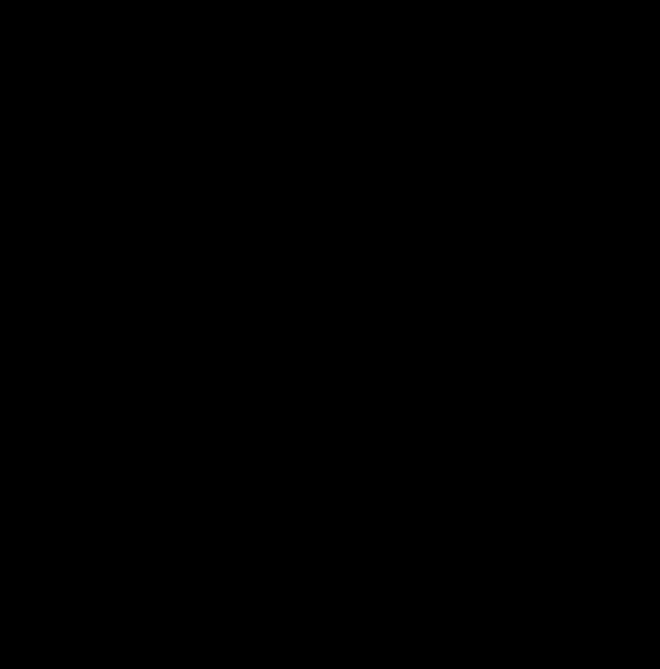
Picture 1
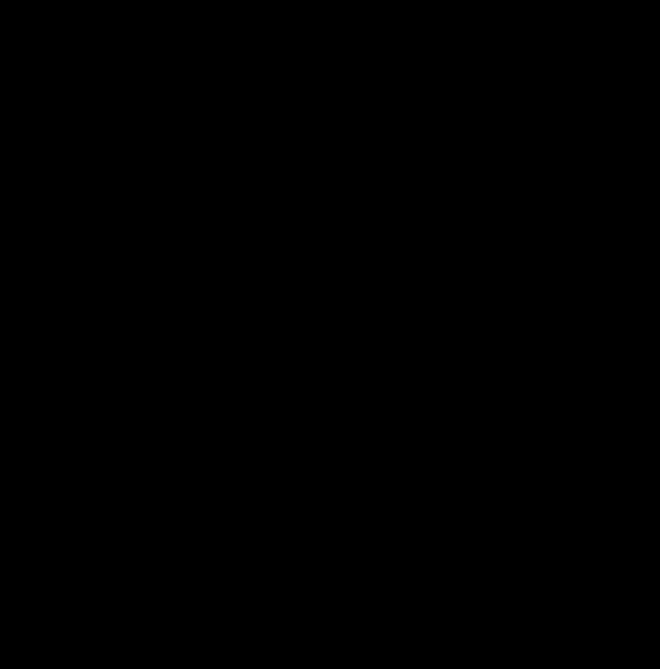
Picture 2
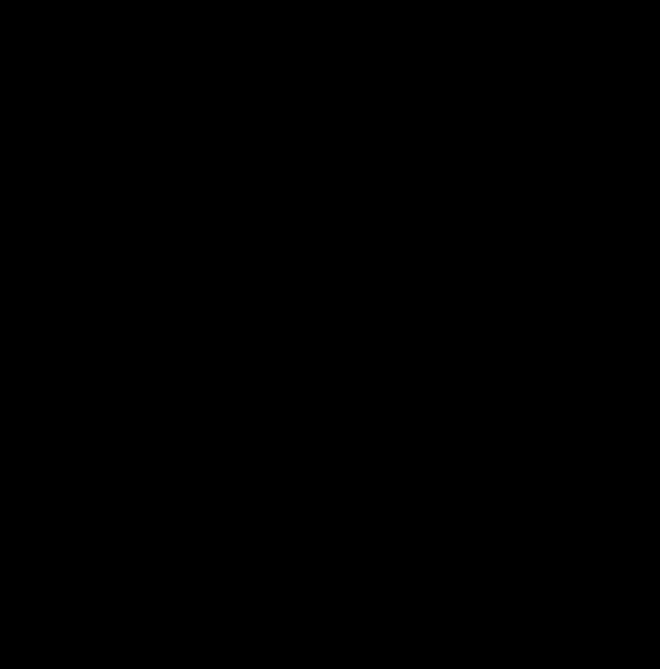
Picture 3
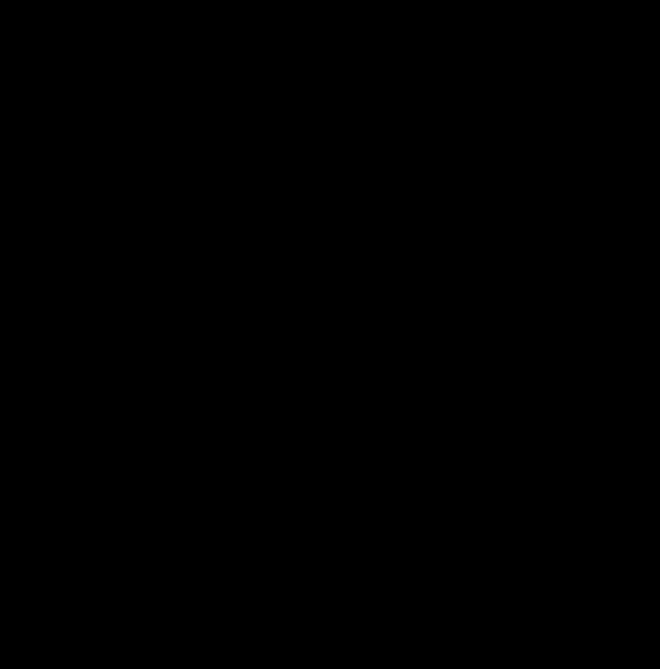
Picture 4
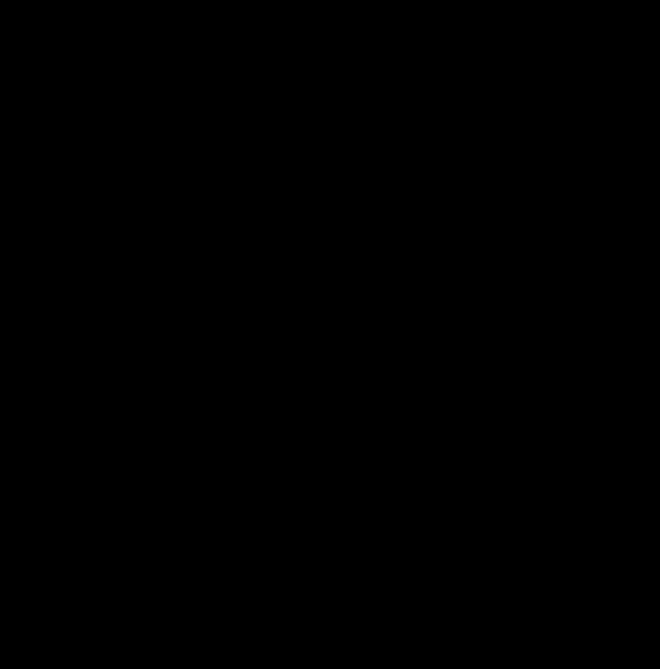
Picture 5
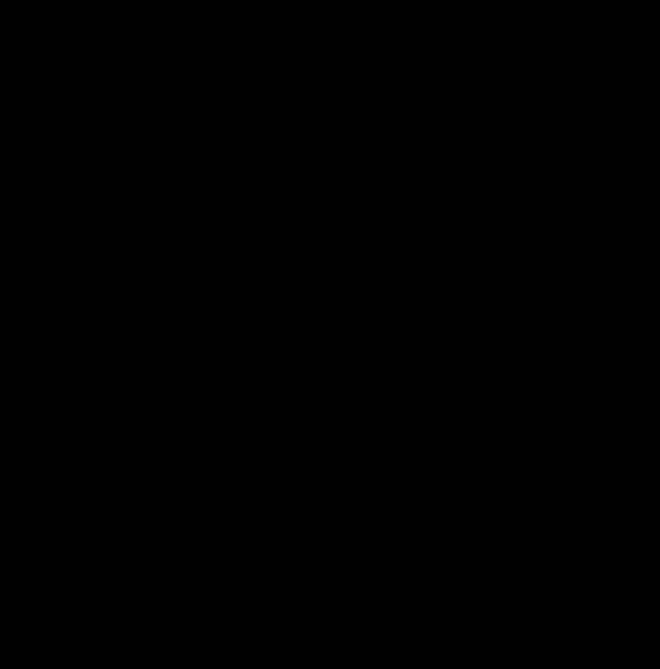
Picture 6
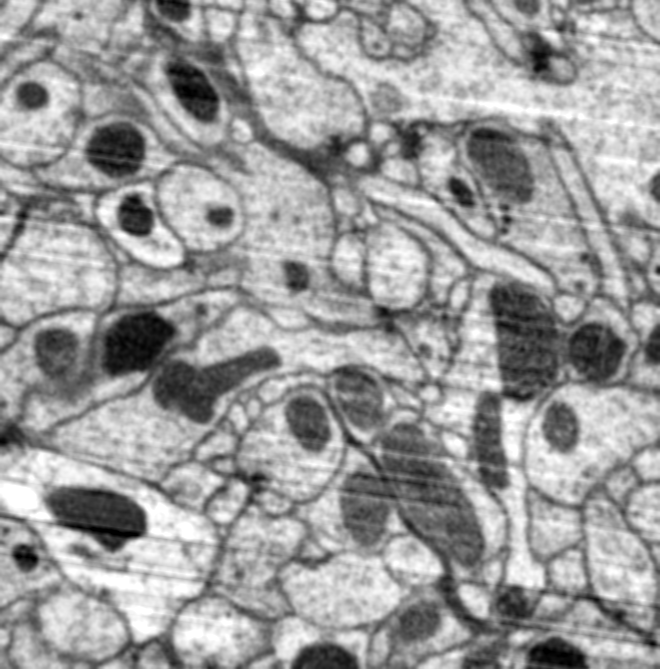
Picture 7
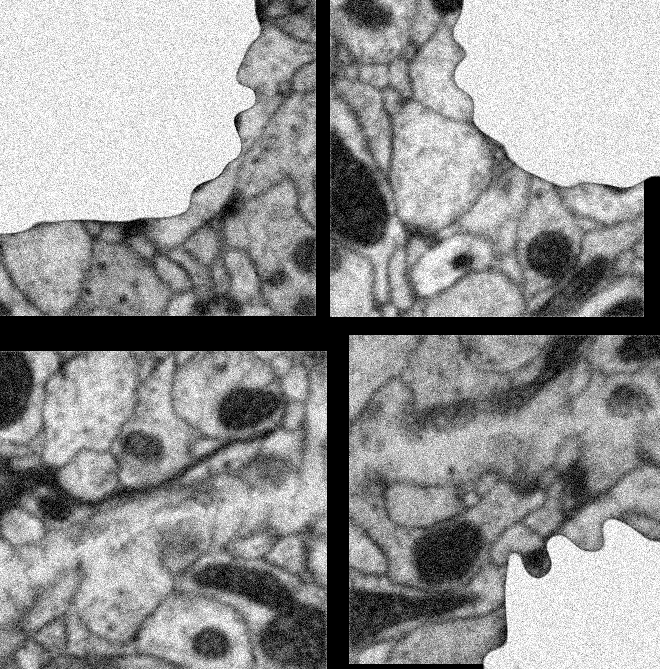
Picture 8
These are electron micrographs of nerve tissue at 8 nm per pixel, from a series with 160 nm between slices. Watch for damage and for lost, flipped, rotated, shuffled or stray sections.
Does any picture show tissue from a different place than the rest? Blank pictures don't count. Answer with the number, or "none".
none

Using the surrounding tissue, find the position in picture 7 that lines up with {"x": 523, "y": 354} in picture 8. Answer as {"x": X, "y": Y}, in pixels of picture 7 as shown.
{"x": 211, "y": 187}

